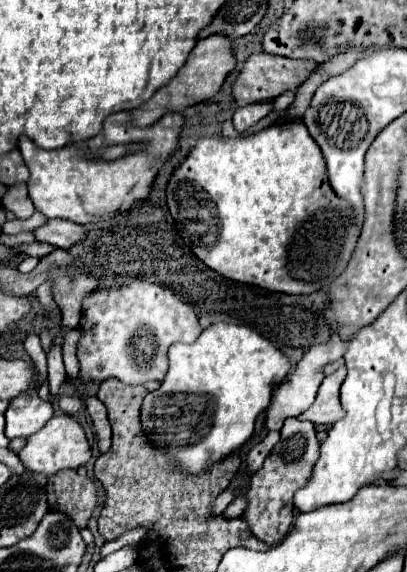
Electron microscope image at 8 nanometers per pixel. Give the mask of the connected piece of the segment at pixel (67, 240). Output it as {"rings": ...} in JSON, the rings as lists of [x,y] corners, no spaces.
{"rings":[[[50,219],[44,227],[36,229],[36,239],[40,243],[52,243],[60,249],[70,249],[76,243],[84,241],[84,225],[76,225],[72,221],[64,221],[64,219]]]}

